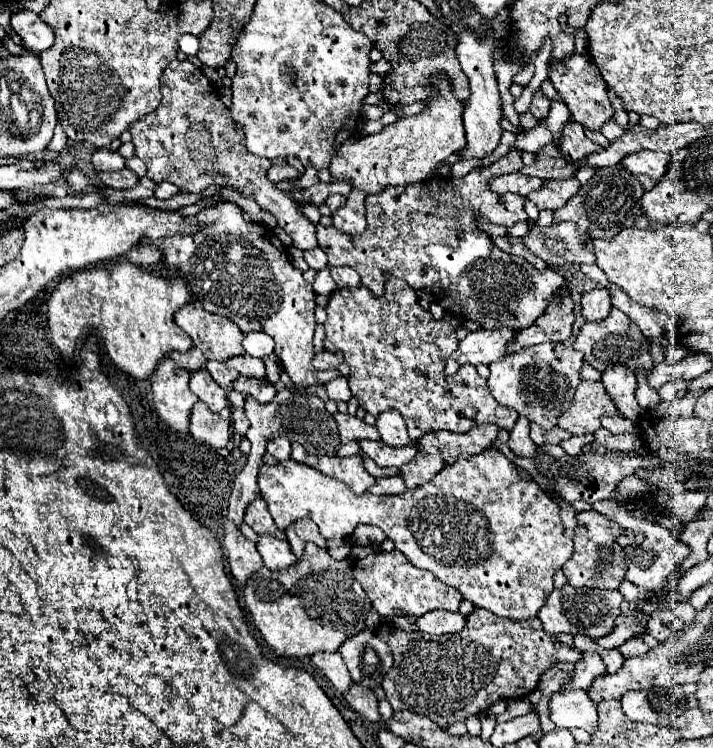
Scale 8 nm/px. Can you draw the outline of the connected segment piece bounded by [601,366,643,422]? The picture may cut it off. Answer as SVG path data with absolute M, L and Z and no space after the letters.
M611 366L609 370L603 372L601 382L605 384L609 398L613 400L613 404L617 406L617 410L623 418L629 418L633 422L641 420L643 412L641 412L637 398L635 398L637 378L631 370L625 370L621 366Z

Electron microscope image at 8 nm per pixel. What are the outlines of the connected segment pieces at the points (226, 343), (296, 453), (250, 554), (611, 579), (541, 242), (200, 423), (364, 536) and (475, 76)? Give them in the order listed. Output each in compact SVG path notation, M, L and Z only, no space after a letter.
M189 302L187 306L181 306L175 314L175 322L181 330L185 330L191 340L193 340L193 348L185 354L171 354L171 358L185 370L189 372L195 372L199 368L205 366L205 362L209 360L219 360L219 362L225 362L227 358L233 358L233 356L239 356L239 354L245 354L243 350L243 338L245 334L225 316L219 316L219 314L211 314L207 310L203 310L201 304L195 304L195 302Z
M293 442L291 458L295 462L307 464L307 466L323 472L325 476L333 476L333 478L345 482L355 494L363 494L375 482L371 478L371 474L367 474L367 470L363 468L361 454L347 456L347 458L339 458L339 456L315 456L315 454L309 454L305 448L301 448L301 444Z
M231 520L225 522L223 546L227 550L231 574L239 584L245 584L249 574L257 572L263 566L263 560L255 548L255 542L247 540Z
M587 510L577 514L579 526L575 528L575 550L573 556L565 562L563 572L573 586L587 586L587 588L601 588L601 590L615 590L625 578L625 558L621 546L617 546L615 538L623 534L623 528L609 520L607 516L599 514L597 510Z
M529 222L529 232L523 238L523 244L533 256L547 262L547 266L563 266L567 262L595 264L591 238L583 236L575 222L559 222L547 228Z
M197 402L191 408L189 416L189 434L201 442L209 444L213 448L223 448L229 444L231 432L229 432L229 422L223 420L219 414L213 414L205 402Z
M361 524L357 526L357 530L353 532L353 540L361 546L371 546L371 544L381 544L385 540L385 532L381 532L381 528L375 528L375 526L367 526L367 524Z
M465 32L463 36L459 36L459 44L457 44L457 60L463 68L463 72L469 78L469 86L471 86L471 96L467 98L465 104L465 112L463 112L463 120L465 120L465 130L467 130L467 146L459 152L459 156L463 160L469 158L485 158L489 156L501 140L501 118L503 118L503 108L501 108L501 96L497 90L497 76L493 70L493 38L491 36L477 36L471 32Z

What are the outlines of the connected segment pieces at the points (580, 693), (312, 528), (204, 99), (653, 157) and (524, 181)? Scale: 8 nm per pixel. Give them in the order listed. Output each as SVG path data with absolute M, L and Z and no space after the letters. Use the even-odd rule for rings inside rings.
M585 690L555 692L549 702L549 718L557 728L597 730L597 706Z
M301 518L301 520L295 520L293 524L289 524L285 528L285 534L287 534L287 540L291 544L291 550L297 558L301 558L303 554L303 546L305 542L315 542L319 548L327 548L327 542L325 538L319 534L319 528L313 520L309 518Z
M173 60L161 76L161 104L153 114L147 114L137 124L129 126L133 134L135 154L147 164L147 178L155 184L167 180L177 184L181 192L201 192L211 186L239 188L247 198L261 202L273 212L277 224L291 236L293 246L311 250L317 246L315 226L301 214L291 196L277 190L265 176L271 162L249 154L243 130L229 116L229 108L221 102L215 86L205 78L199 66L189 60Z
M635 152L621 160L621 164L631 174L645 174L649 178L661 180L667 166L669 166L669 154L665 152Z
M513 172L513 174L505 174L501 178L493 178L489 182L489 188L495 190L497 194L513 192L519 196L527 196L529 192L541 188L541 178L533 178L533 176L525 176L521 172Z

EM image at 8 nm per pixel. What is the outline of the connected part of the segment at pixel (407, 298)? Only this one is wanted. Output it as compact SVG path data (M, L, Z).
M389 276L385 280L385 294L381 298L373 296L367 286L359 288L337 288L327 304L327 320L325 320L325 348L335 352L341 350L345 362L353 368L351 372L351 392L357 398L359 406L363 406L369 414L379 416L385 410L399 410L405 418L409 436L413 440L421 438L429 430L449 430L449 432L467 432L473 426L495 424L499 428L511 430L517 420L517 412L513 408L497 404L487 388L487 380L481 378L475 366L461 366L457 374L445 374L445 360L451 348L457 348L457 328L461 326L461 318L453 314L445 314L441 320L435 320L429 310L419 306L415 290L401 278Z

